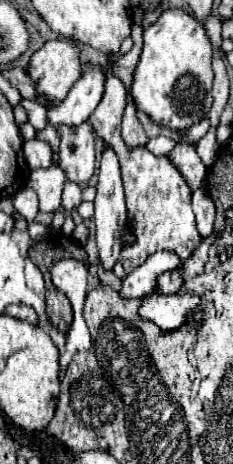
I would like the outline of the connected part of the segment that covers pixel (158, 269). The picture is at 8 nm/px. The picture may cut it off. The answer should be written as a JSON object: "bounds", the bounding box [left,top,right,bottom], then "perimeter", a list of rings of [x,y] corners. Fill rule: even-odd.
{"bounds":[120,252,180,300],"perimeter":[[[172,252],[152,254],[152,258],[148,258],[142,266],[138,266],[134,272],[130,272],[130,274],[122,280],[120,296],[122,296],[124,300],[142,298],[144,294],[148,294],[148,292],[154,290],[158,274],[162,274],[162,272],[166,272],[166,270],[174,270],[176,266],[180,266],[180,260],[178,260],[176,254],[172,254]]]}

